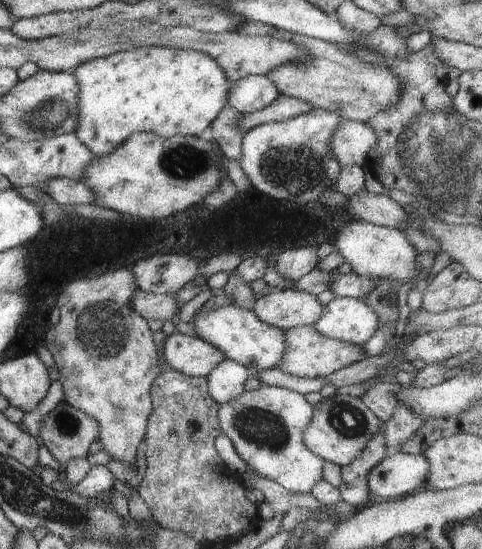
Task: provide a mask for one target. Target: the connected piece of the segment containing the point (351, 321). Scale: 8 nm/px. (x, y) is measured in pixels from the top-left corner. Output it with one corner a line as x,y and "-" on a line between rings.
336,297
315,323
320,335
351,344
365,344
377,331
380,316
372,306
351,297

